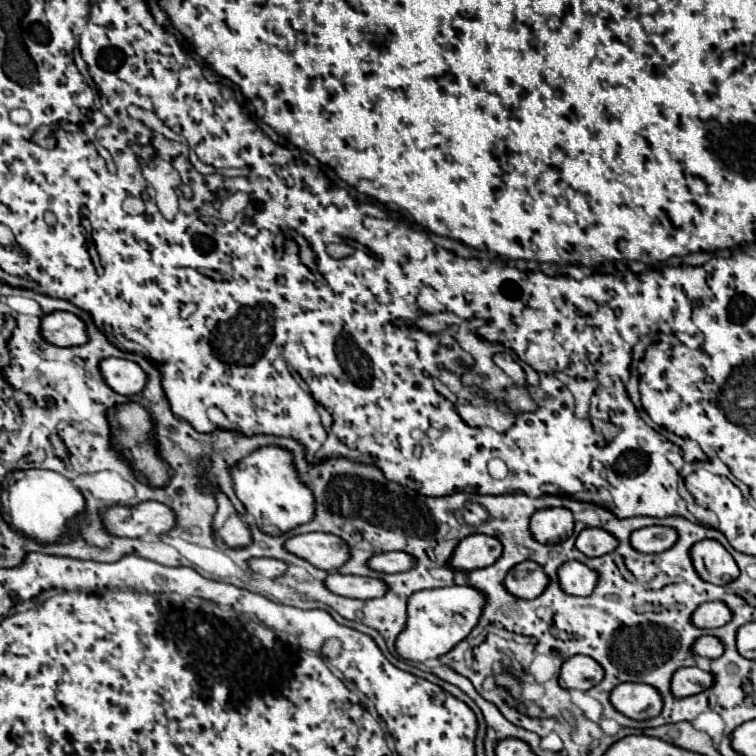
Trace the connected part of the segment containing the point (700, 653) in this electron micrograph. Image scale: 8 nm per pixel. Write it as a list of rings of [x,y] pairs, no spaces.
[[[699,637],[697,643],[693,643],[693,655],[695,657],[707,657],[717,659],[723,653],[723,643],[717,637]]]

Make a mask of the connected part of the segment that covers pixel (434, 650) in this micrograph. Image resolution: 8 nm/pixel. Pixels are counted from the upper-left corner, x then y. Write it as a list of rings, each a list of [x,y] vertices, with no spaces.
[[[445,587],[445,589],[423,589],[415,591],[407,599],[407,621],[405,631],[397,635],[395,651],[399,657],[409,661],[427,661],[445,655],[459,641],[463,641],[469,631],[477,625],[483,611],[485,597],[473,587]]]

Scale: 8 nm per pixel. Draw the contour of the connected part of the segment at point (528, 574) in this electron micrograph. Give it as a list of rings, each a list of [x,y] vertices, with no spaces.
[[[523,561],[509,571],[503,585],[517,599],[535,599],[543,593],[547,583],[547,575],[535,561]]]

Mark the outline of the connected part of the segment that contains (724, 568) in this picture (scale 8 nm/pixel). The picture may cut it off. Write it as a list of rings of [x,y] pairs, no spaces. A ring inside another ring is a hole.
[[[713,539],[699,541],[689,551],[697,575],[713,585],[727,585],[739,577],[739,567],[725,547]]]

